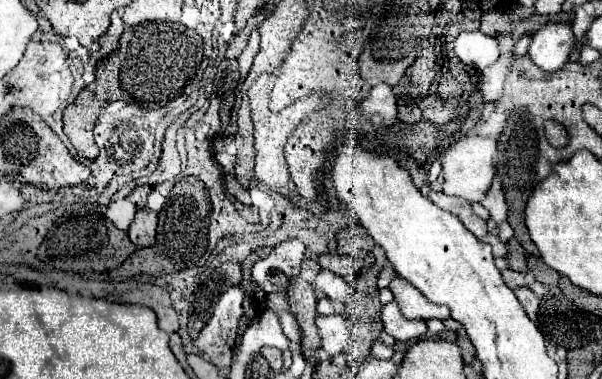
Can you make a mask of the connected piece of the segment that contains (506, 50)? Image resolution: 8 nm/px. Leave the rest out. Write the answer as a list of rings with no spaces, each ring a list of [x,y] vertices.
[[[510,32],[500,34],[496,40],[498,40],[500,57],[498,61],[480,72],[477,86],[486,102],[496,102],[502,96],[502,84],[510,73],[510,67],[514,62],[512,34]]]

